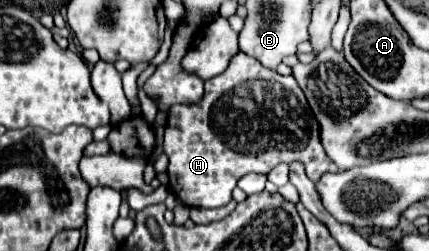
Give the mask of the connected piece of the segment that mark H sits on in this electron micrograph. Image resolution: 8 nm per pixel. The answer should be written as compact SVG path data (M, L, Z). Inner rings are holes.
M238 52L222 74L206 80L204 96L200 102L192 106L172 106L166 126L166 156L170 160L170 192L174 192L174 196L190 208L226 206L232 200L232 190L244 174L268 174L282 162L302 162L306 176L312 182L320 180L320 176L326 172L336 172L336 164L326 156L320 144L320 126L296 80L292 76L280 76L278 72L264 68L260 62L256 62L252 56L246 56L244 52Z

